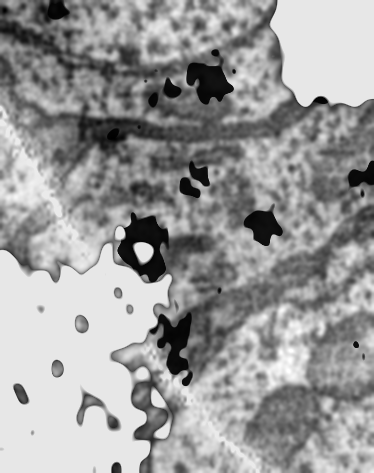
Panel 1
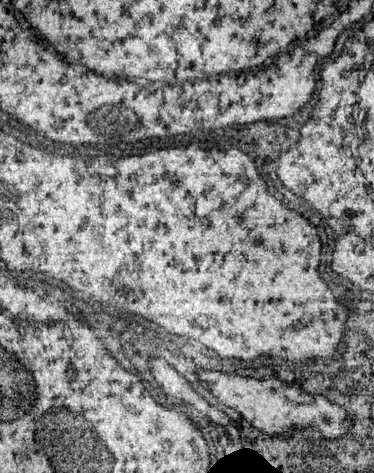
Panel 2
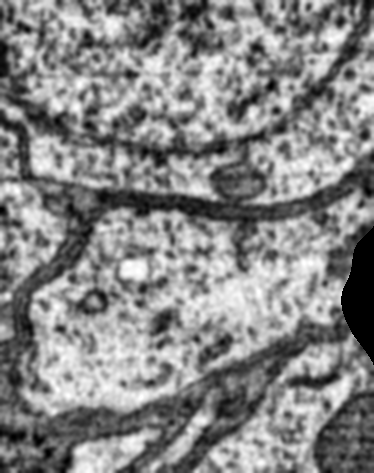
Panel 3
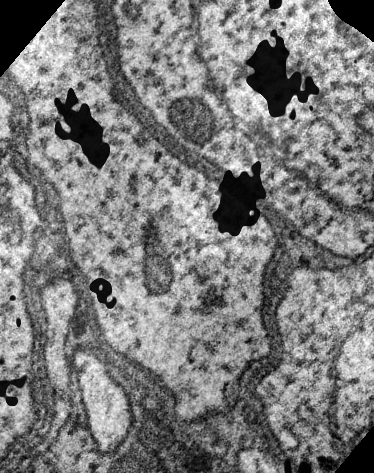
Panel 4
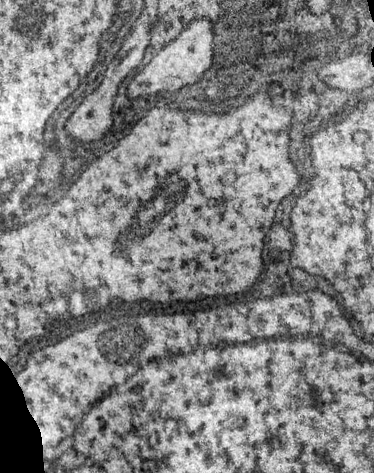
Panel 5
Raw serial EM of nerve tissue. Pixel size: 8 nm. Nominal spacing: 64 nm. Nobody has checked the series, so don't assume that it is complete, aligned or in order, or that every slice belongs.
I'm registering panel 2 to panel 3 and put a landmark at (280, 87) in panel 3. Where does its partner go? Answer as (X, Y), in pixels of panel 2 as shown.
(60, 25)

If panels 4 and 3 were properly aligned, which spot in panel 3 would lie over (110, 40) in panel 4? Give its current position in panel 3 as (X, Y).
(357, 178)

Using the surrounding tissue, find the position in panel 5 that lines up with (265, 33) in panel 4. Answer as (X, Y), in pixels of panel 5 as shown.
(147, 452)

